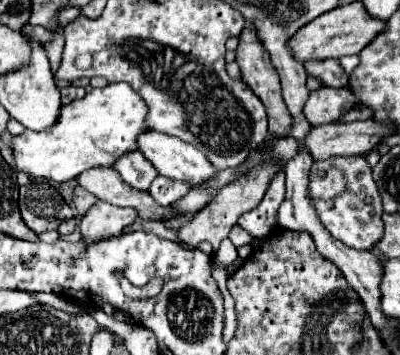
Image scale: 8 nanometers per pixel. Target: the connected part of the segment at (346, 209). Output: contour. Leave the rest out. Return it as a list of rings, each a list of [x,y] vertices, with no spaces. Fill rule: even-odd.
[[[329,158],[325,162],[315,162],[311,168],[311,198],[315,202],[317,214],[333,238],[355,250],[373,250],[383,238],[383,206],[379,190],[373,182],[371,168],[365,158]]]

